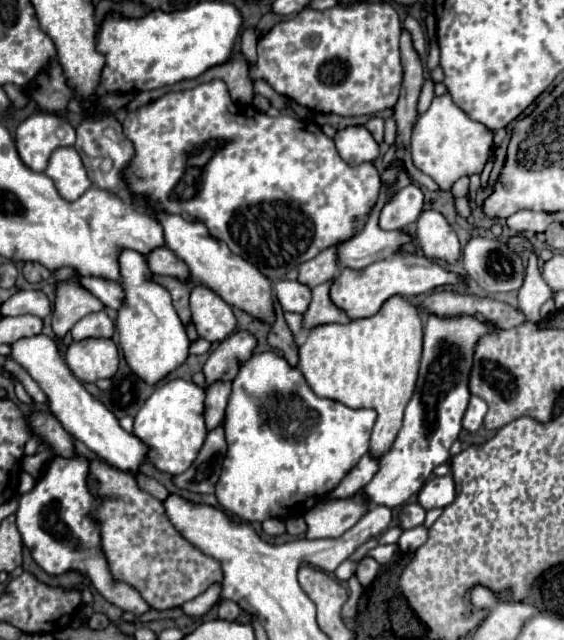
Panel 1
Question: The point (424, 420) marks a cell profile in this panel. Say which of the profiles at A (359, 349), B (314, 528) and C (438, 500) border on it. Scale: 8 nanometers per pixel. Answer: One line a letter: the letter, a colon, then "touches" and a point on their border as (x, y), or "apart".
A: touches (412, 393)
B: touches (367, 497)
C: touches (424, 483)

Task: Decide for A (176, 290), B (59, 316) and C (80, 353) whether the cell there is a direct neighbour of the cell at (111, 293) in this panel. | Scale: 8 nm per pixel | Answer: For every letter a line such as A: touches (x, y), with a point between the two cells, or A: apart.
A: apart
B: touches (90, 292)
C: apart

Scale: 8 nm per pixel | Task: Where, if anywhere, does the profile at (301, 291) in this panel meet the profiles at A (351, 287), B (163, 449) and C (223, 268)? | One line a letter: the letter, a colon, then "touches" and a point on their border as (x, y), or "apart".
A: apart
B: apart
C: touches (274, 291)

